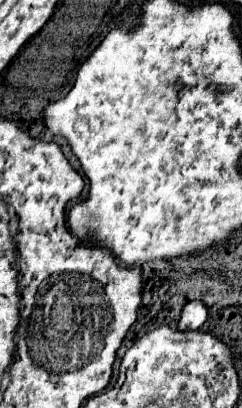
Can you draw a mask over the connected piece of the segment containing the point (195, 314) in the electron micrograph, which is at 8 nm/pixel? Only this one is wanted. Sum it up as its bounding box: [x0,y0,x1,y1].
[178,300,208,330]

